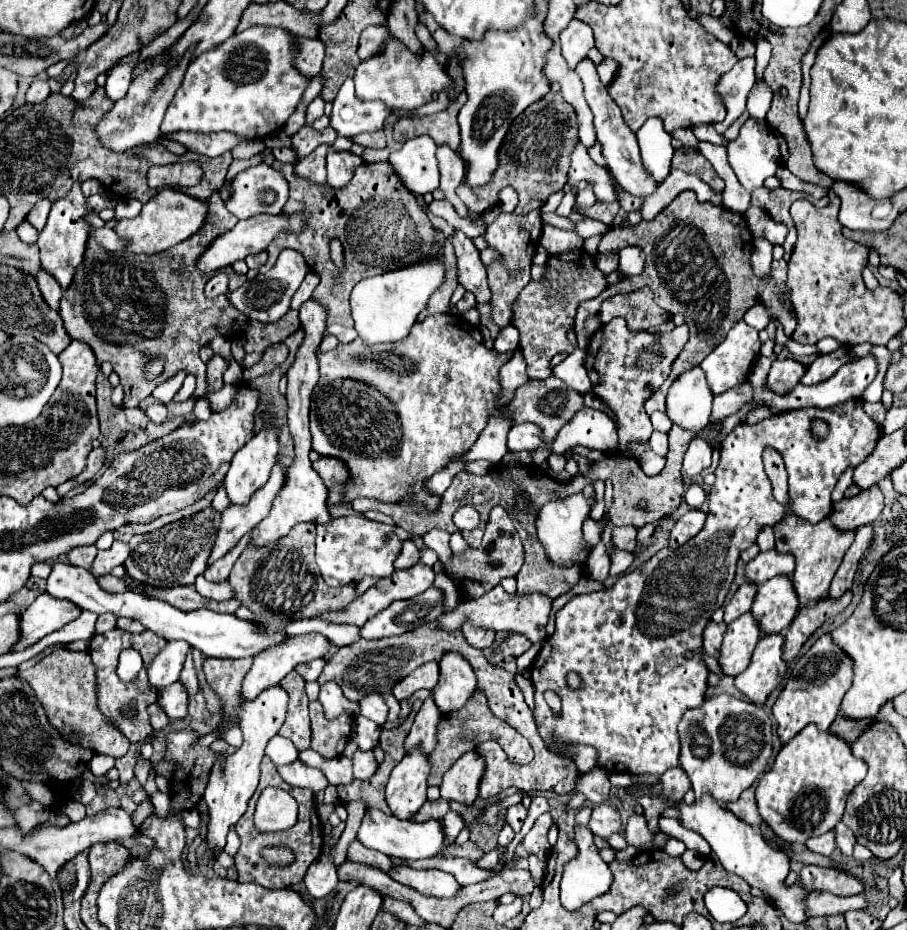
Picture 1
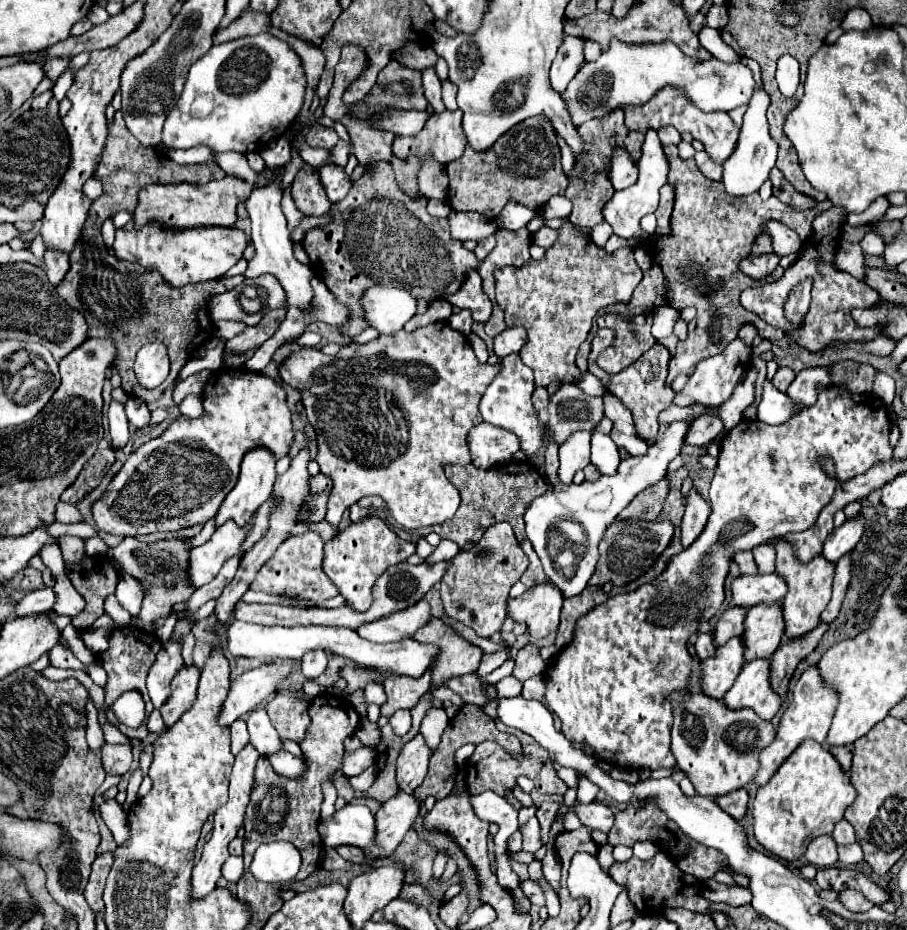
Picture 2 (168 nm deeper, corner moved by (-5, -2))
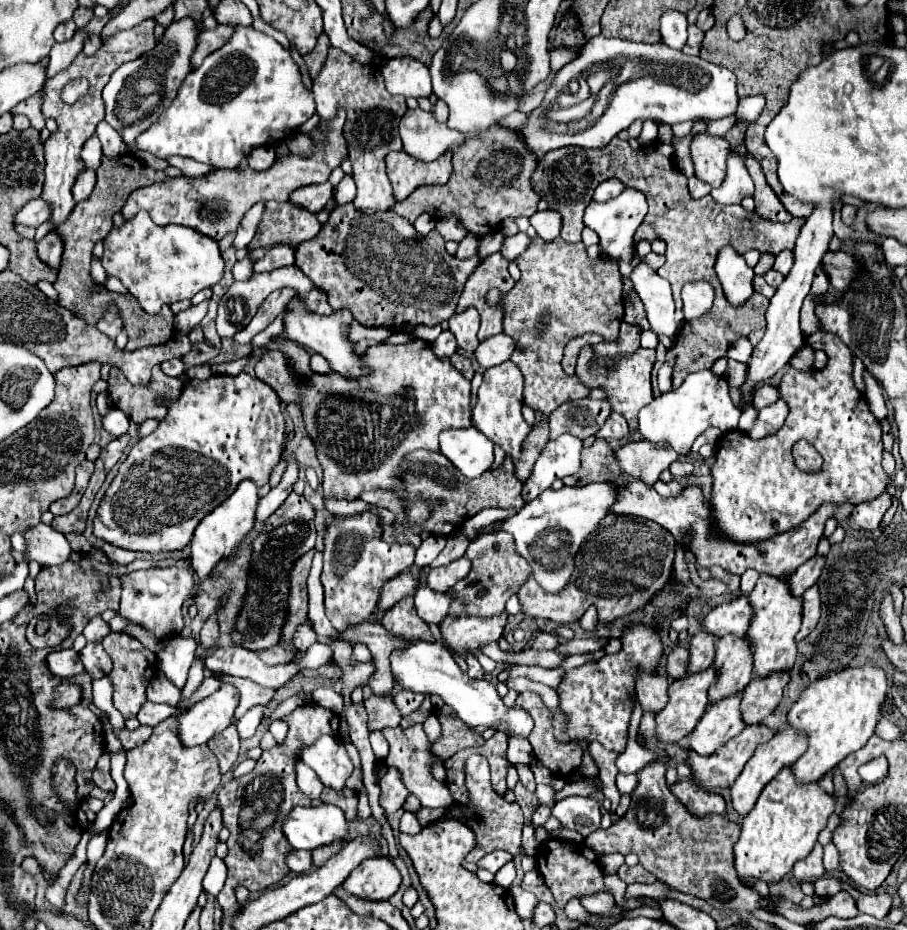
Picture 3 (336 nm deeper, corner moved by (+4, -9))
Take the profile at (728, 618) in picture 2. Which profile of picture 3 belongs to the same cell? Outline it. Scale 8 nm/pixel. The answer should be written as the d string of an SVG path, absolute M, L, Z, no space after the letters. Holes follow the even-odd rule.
M698 632L696 636L692 636L690 646L688 646L690 662L688 662L686 676L688 676L688 674L694 674L694 672L702 672L702 670L706 670L706 668L712 664L716 640L718 640L718 638L710 636L710 634L706 634L706 632Z

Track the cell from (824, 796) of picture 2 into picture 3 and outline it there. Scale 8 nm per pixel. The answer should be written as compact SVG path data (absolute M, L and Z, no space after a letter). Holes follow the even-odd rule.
M784 768L766 784L758 802L742 822L742 834L734 844L734 868L744 886L752 886L760 878L768 884L780 882L792 866L806 858L814 848L820 830L834 812L834 798L828 796L818 782L798 784L790 768Z

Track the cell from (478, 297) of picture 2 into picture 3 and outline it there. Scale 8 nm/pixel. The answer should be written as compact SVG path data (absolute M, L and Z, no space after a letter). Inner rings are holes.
M468 308L462 314L454 314L450 320L450 332L456 336L458 340L458 348L466 350L466 352L474 352L478 346L478 326L480 326L480 316L478 310Z

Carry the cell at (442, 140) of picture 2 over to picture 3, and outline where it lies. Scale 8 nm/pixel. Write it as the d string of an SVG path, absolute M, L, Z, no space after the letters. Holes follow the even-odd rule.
M392 152L386 156L386 174L394 188L394 198L402 202L418 186L446 184L452 174L452 156L444 154L434 162L418 162L404 152Z

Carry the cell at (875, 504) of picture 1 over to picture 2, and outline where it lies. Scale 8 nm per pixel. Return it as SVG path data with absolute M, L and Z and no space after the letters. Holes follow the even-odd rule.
M861 513L857 517L847 519L841 527L831 531L831 535L827 537L827 541L823 545L823 555L829 561L841 559L847 551L851 551L855 547L855 543L859 543L859 539L863 535L863 527L865 527L865 523L863 523Z

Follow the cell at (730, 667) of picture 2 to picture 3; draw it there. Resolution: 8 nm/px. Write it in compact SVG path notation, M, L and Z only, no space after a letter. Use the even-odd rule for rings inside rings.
M708 668L698 674L684 676L680 680L674 680L668 688L668 704L656 714L656 738L660 744L676 744L684 736L688 736L694 726L698 724L700 716L706 712L706 702L708 702L708 688L716 680L716 670Z

